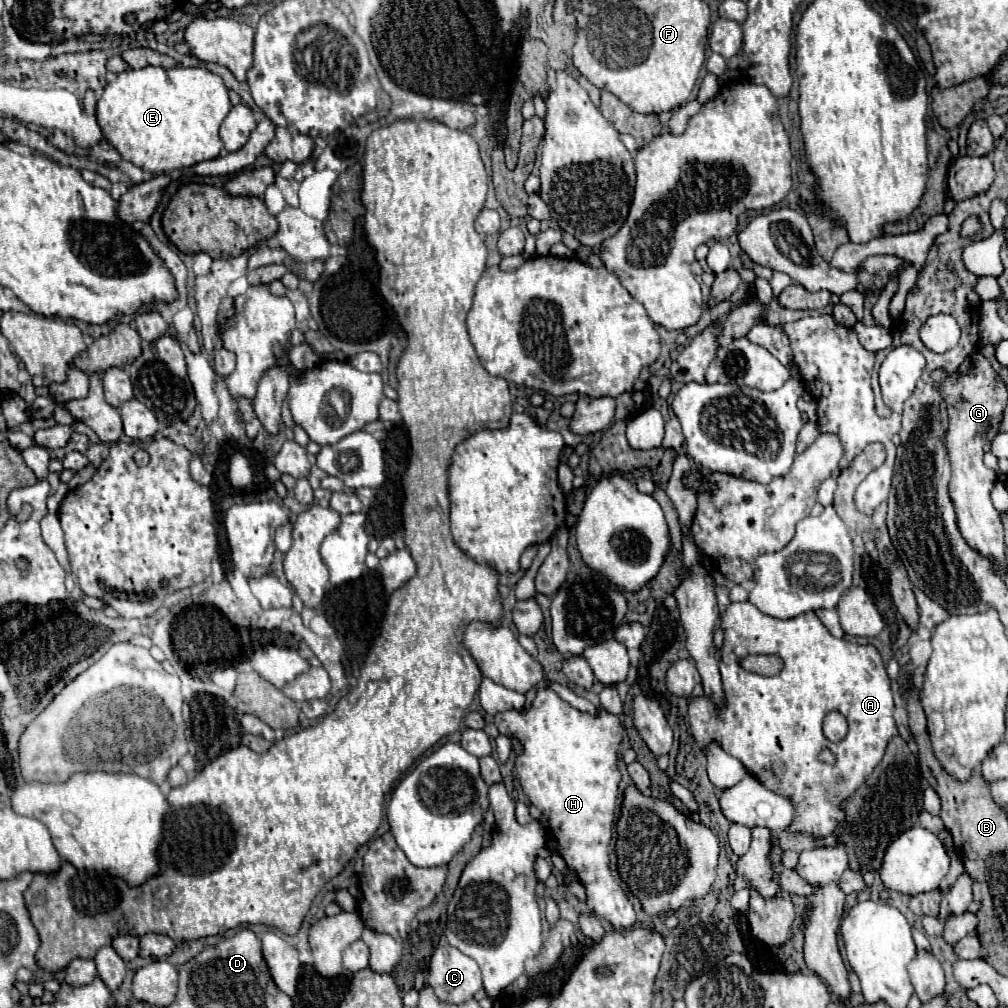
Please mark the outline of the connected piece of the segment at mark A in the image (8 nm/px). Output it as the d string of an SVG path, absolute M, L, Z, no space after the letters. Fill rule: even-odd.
M730 603L722 615L724 647L720 657L720 673L724 685L724 707L716 707L714 701L702 697L692 697L688 703L688 719L692 735L700 749L706 753L710 743L718 743L728 755L736 757L746 771L756 777L764 787L792 799L796 807L796 819L792 819L792 835L804 833L810 837L830 835L840 821L844 821L842 801L846 801L874 771L882 761L888 741L898 733L894 723L894 695L890 687L888 673L884 669L882 657L874 645L856 645L846 639L836 639L820 623L814 611L798 615L796 619L772 619L764 615L752 603ZM748 655L780 655L784 669L776 677L764 677L748 673L740 667L740 659ZM830 711L840 711L848 719L846 739L832 743L822 733L822 719ZM828 747L836 755L834 765L818 761L818 753Z

